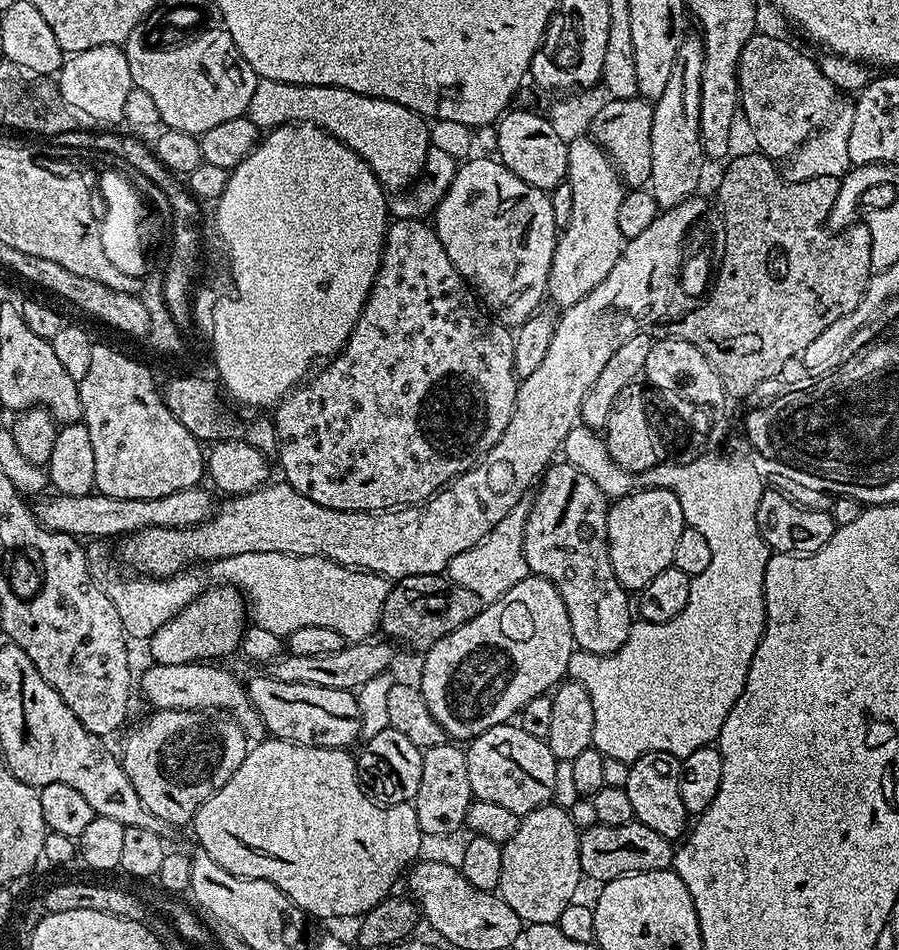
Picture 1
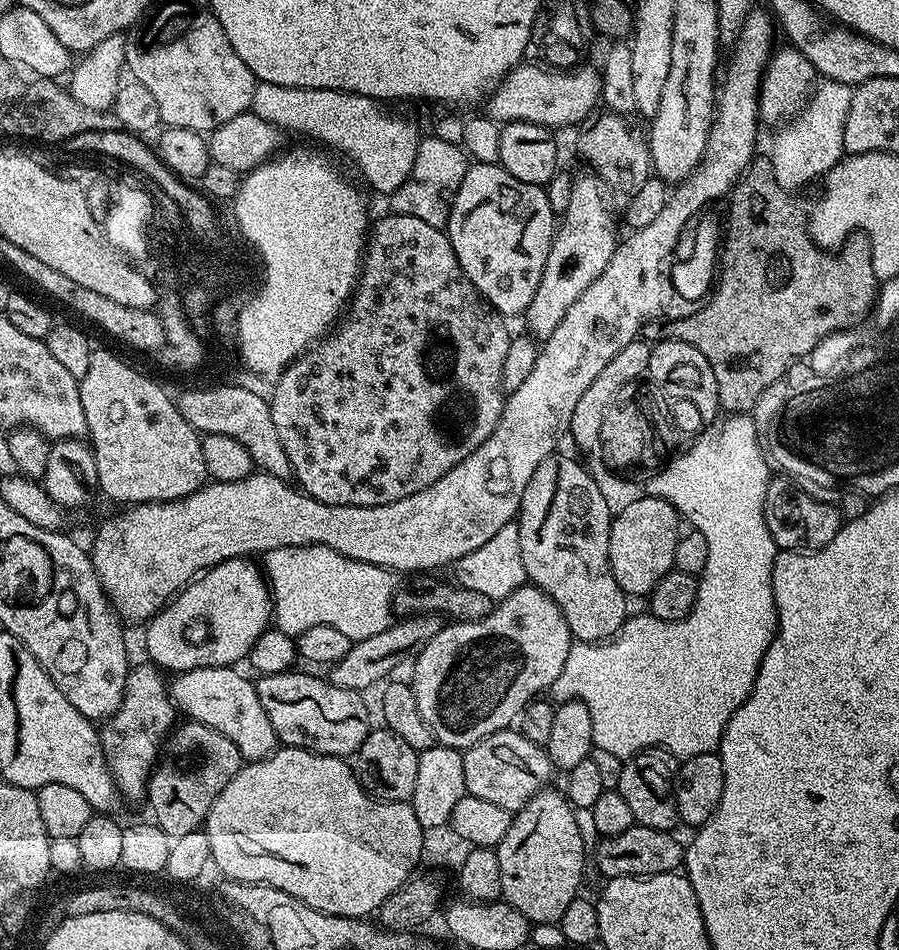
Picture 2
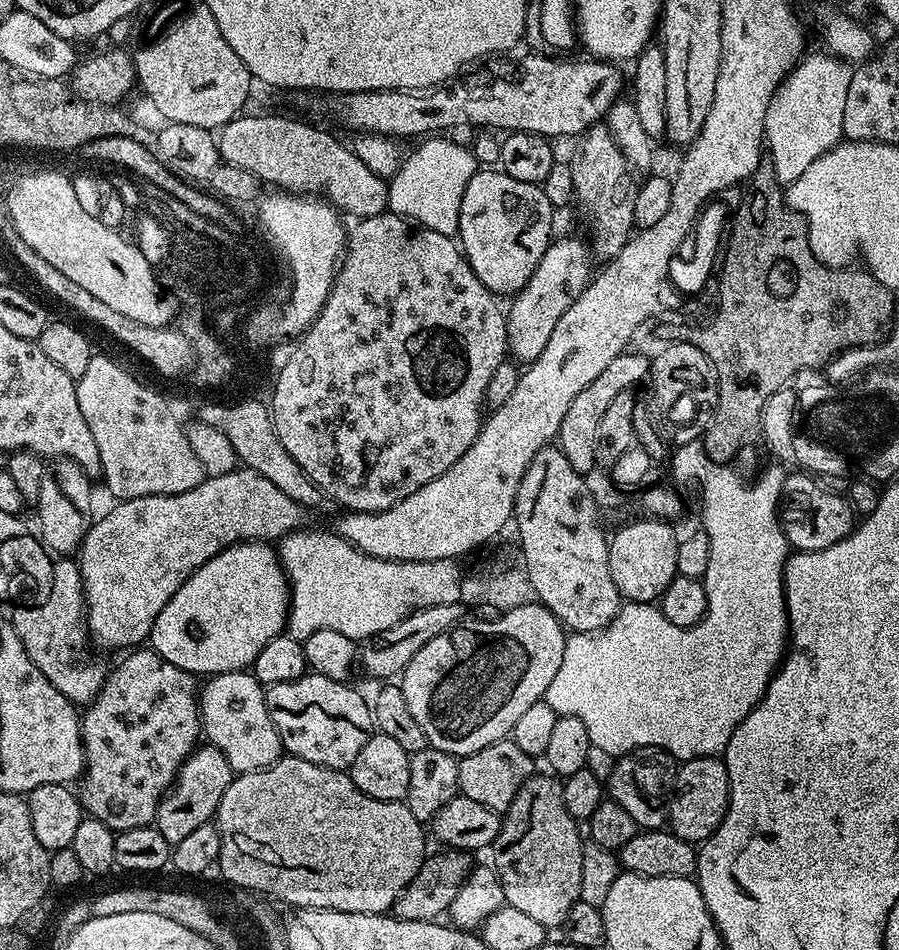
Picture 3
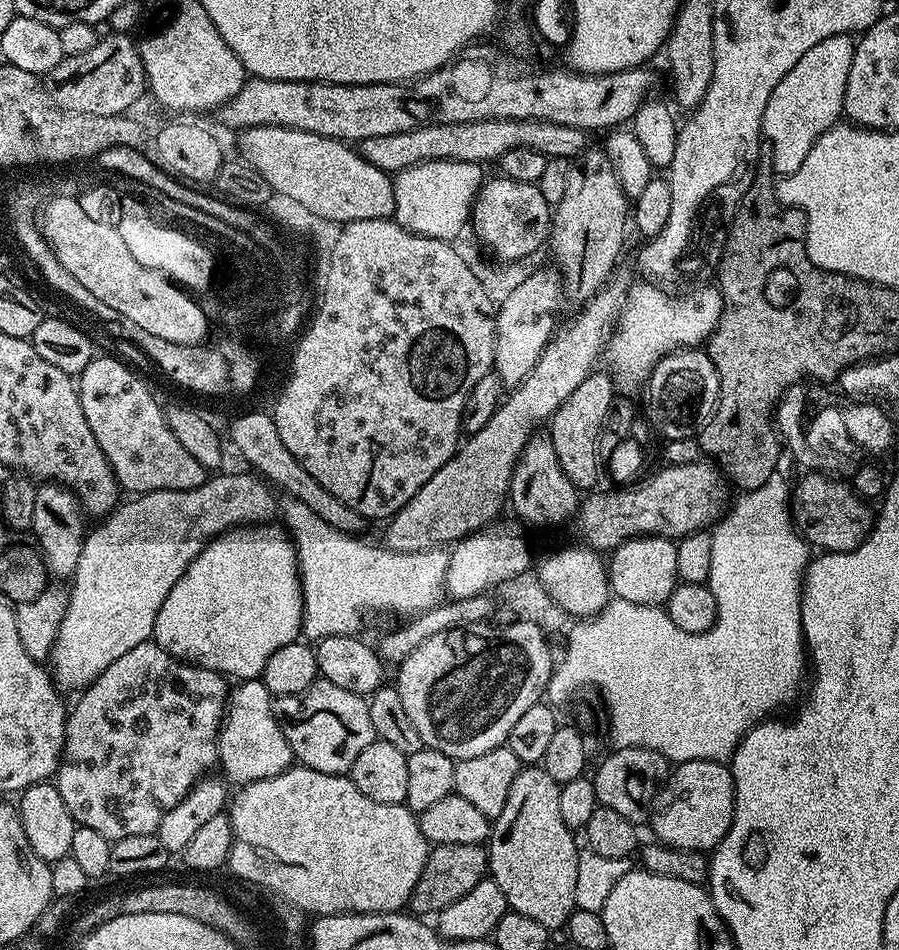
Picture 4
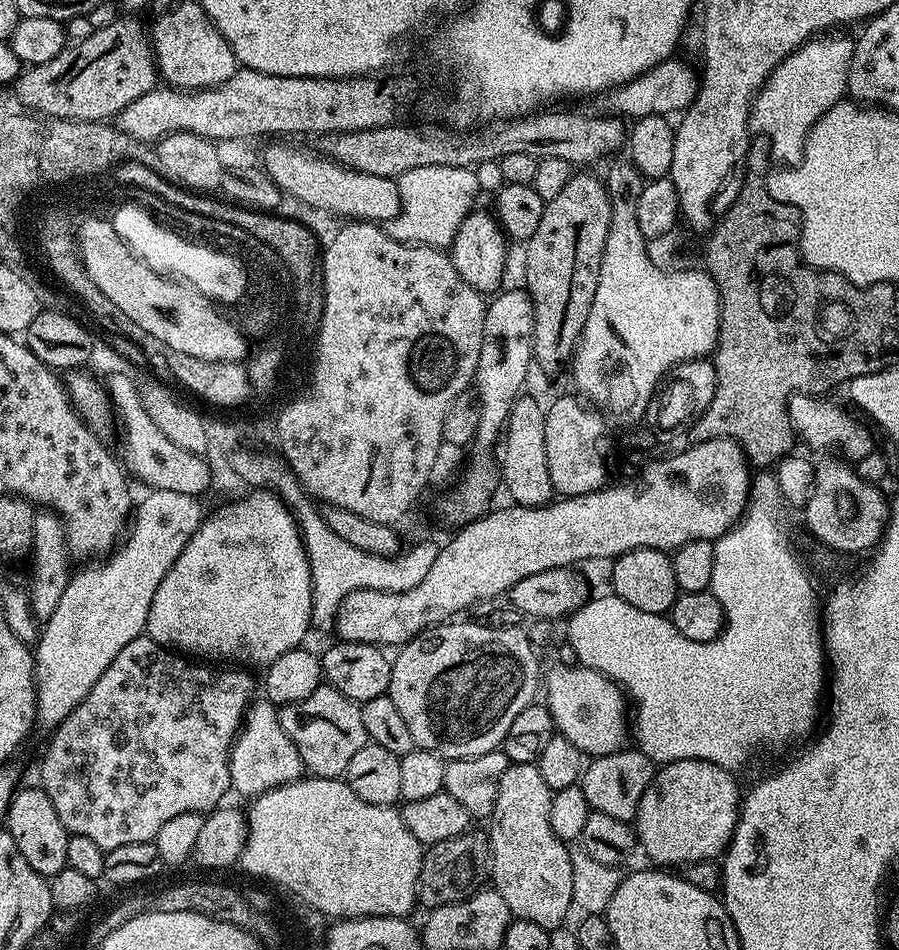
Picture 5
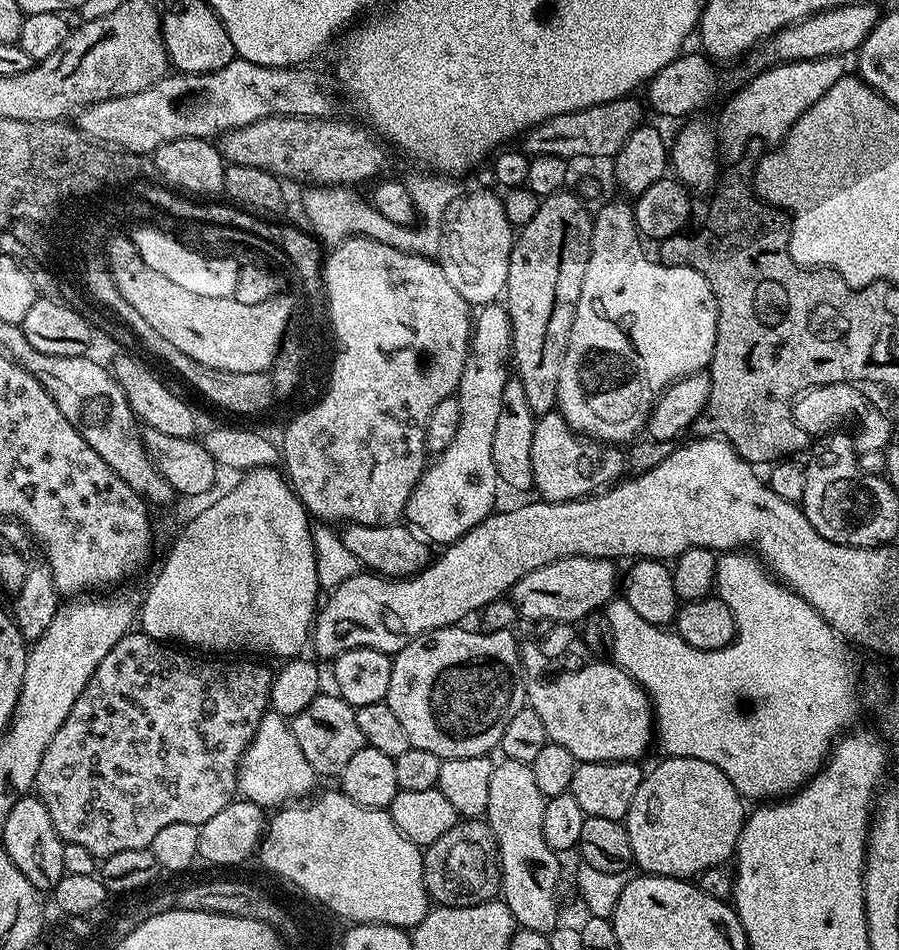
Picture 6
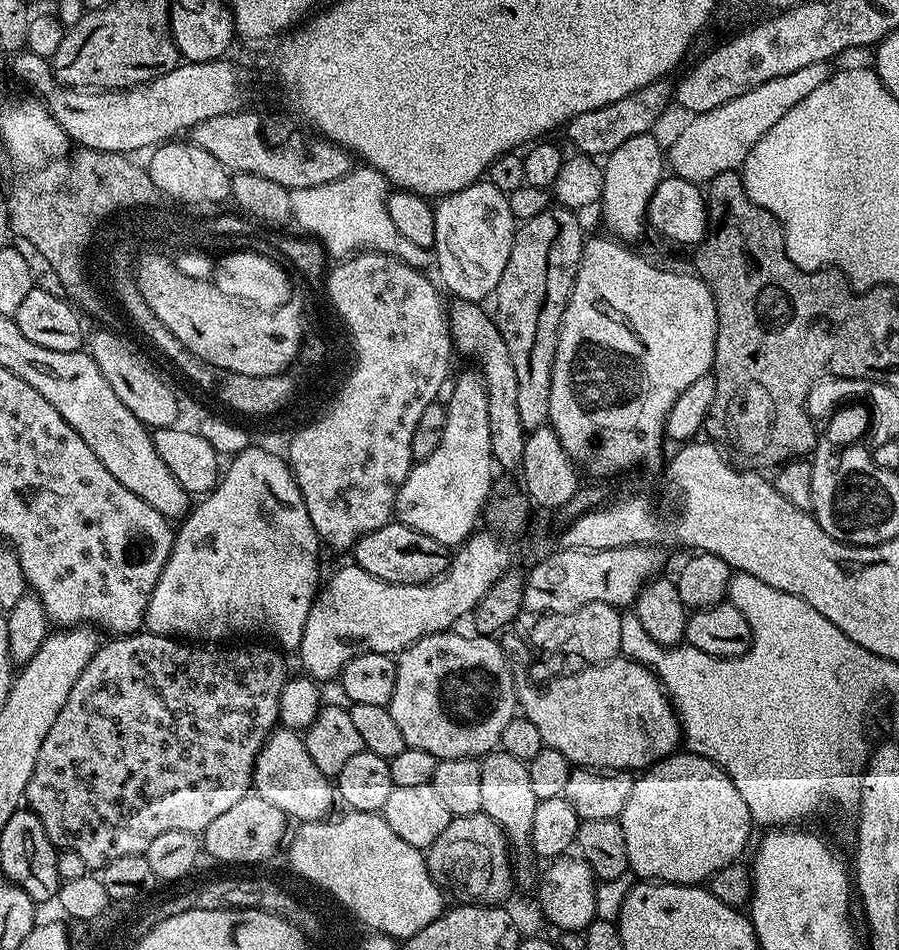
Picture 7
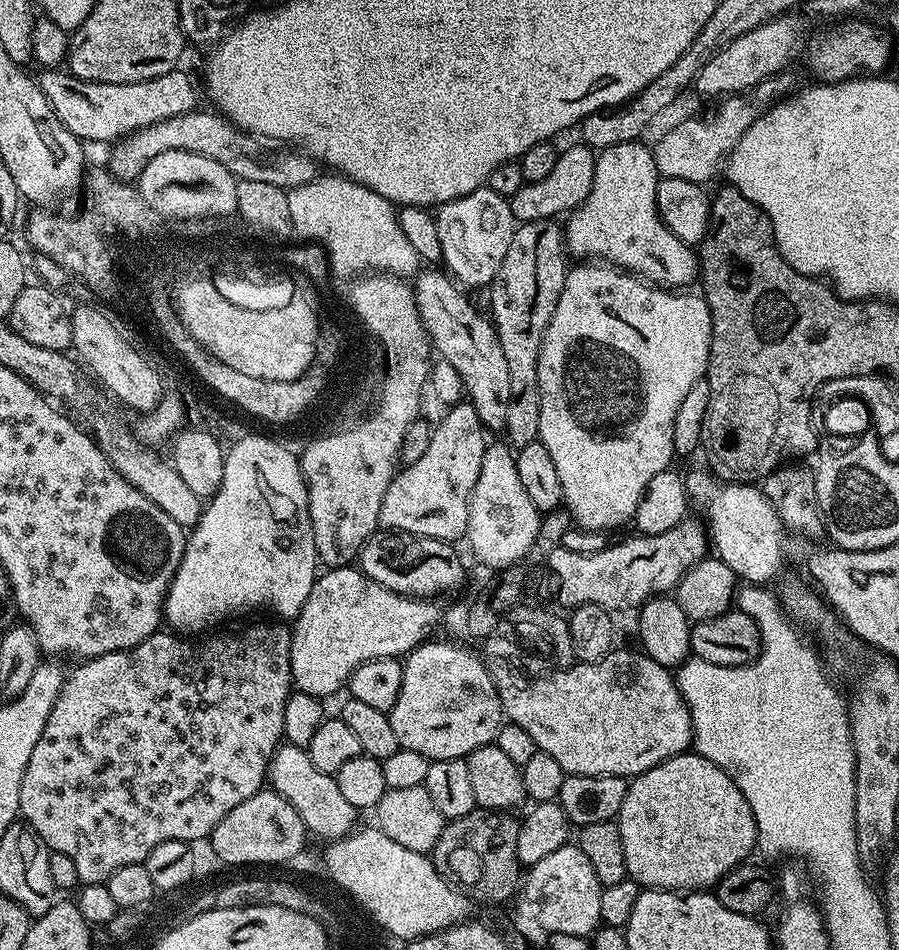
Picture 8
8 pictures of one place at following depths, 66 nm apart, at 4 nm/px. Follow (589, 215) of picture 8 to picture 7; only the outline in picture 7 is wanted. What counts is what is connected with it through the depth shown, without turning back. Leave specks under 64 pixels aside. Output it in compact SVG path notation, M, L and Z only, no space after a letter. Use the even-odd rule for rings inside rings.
M652 132L638 134L618 146L602 164L600 202L598 211L604 215L604 224L613 237L633 242L646 232L648 203L666 172L666 152Z

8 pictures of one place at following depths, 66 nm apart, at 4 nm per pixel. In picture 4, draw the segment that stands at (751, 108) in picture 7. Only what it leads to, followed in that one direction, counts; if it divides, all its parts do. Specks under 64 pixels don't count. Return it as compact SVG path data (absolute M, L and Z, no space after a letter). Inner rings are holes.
M851 35L826 38L818 42L818 46L810 46L810 50L794 62L794 70L774 86L774 94L770 94L770 102L766 102L762 136L767 147L768 144L772 147L772 171L777 177L794 174L794 170L806 162L806 154L810 154L814 142L841 119L846 78L855 49Z

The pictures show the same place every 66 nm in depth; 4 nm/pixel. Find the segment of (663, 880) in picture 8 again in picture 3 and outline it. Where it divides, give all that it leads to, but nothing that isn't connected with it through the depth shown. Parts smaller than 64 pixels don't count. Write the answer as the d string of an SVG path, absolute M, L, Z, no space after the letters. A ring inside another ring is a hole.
M699 756L697 760L683 761L676 769L671 791L666 821L670 831L693 846L709 840L728 809L728 771L723 759Z

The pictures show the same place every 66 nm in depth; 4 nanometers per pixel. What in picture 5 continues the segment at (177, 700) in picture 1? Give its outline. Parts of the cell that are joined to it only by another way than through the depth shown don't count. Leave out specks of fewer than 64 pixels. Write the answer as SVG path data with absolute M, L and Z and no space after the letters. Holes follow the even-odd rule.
M260 698L249 707L242 727L232 741L232 750L228 754L232 788L240 791L247 798L261 796L271 788L289 784L301 779L306 769L294 742L286 738L286 730L282 730L282 722L277 705Z

